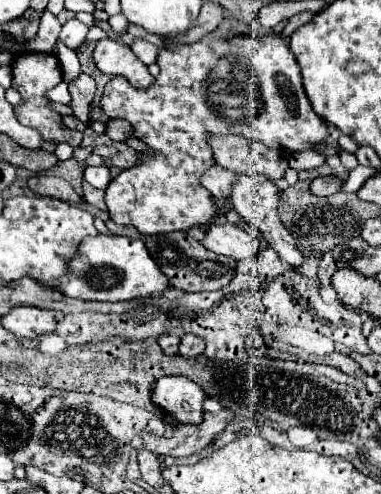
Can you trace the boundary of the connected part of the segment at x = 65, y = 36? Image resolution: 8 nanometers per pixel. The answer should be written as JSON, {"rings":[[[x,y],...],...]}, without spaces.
{"rings":[[[71,18],[63,24],[63,30],[59,34],[59,42],[63,42],[65,46],[77,50],[85,42],[87,32],[89,32],[89,28],[83,22],[79,22],[77,18]]]}

